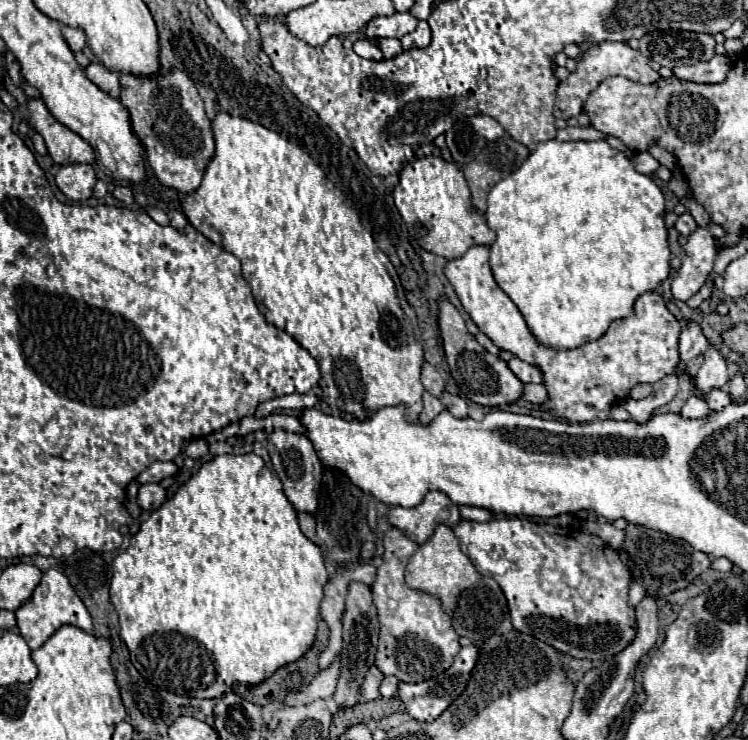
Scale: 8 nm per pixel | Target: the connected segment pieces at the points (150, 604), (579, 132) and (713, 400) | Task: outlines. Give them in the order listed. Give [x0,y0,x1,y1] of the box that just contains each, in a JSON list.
[[110,454,328,698],[558,126,606,140],[692,384,730,410]]

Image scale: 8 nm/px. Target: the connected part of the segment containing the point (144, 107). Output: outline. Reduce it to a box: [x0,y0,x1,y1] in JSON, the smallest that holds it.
[120,70,214,194]

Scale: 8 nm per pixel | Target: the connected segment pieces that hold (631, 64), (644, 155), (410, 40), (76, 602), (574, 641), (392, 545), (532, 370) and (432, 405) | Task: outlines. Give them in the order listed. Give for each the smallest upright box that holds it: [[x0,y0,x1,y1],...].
[[554,42,660,118],[632,152,660,174],[400,20,430,50],[16,568,92,650],[454,518,636,660],[372,528,460,682],[508,358,544,384],[420,392,444,426]]

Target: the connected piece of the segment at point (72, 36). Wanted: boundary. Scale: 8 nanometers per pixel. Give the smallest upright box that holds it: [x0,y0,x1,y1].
[62,26,86,52]

